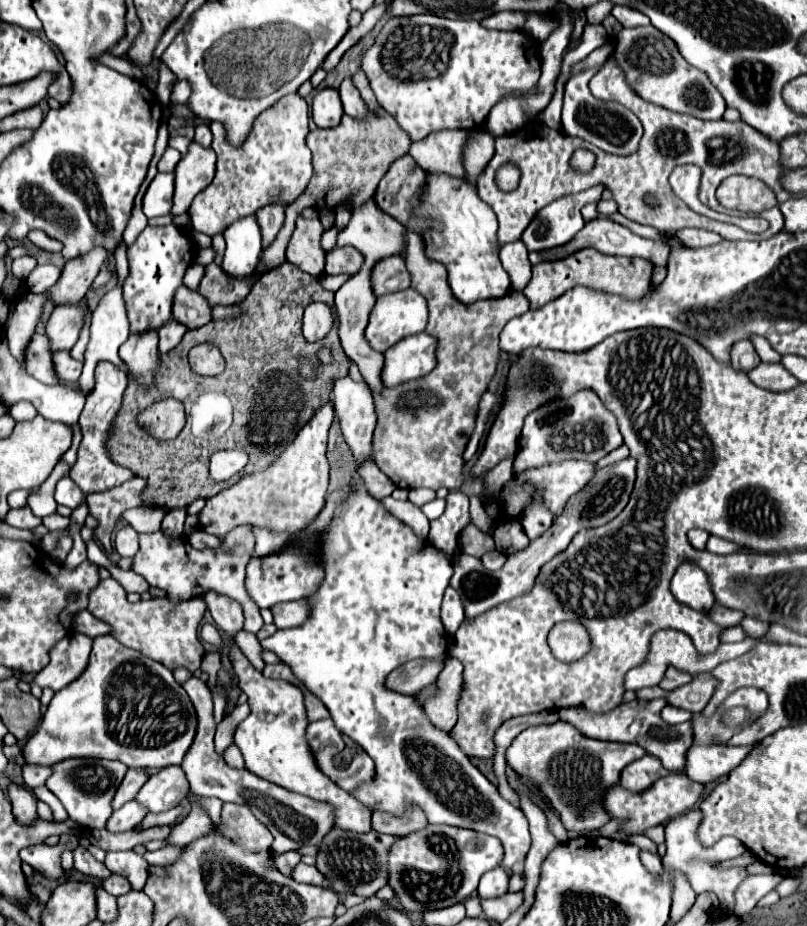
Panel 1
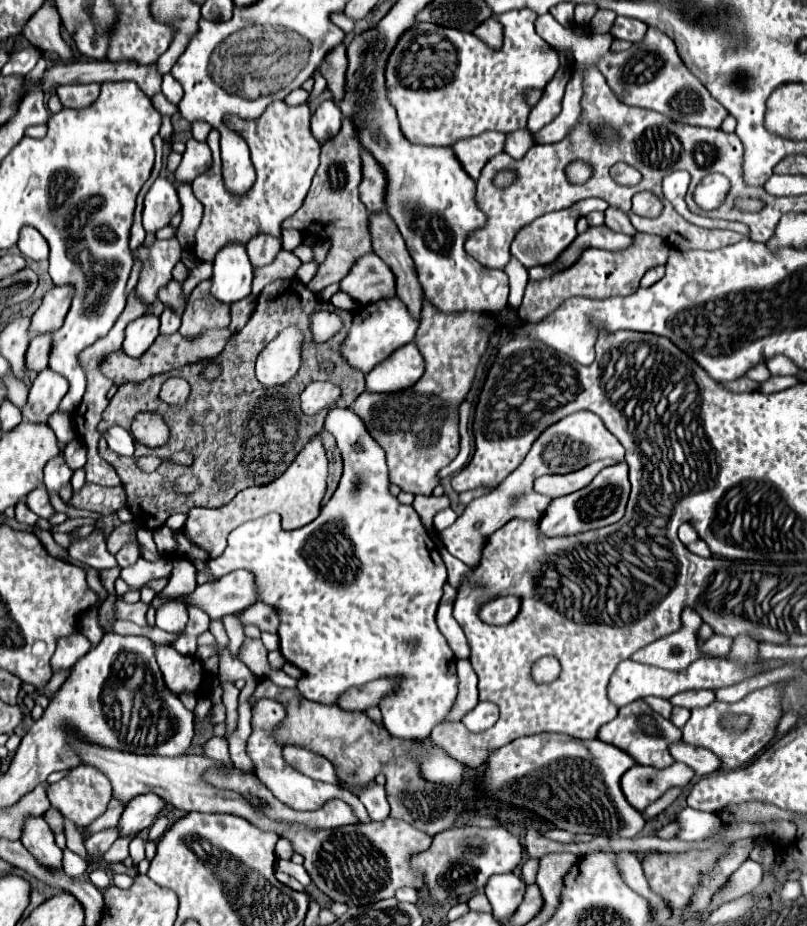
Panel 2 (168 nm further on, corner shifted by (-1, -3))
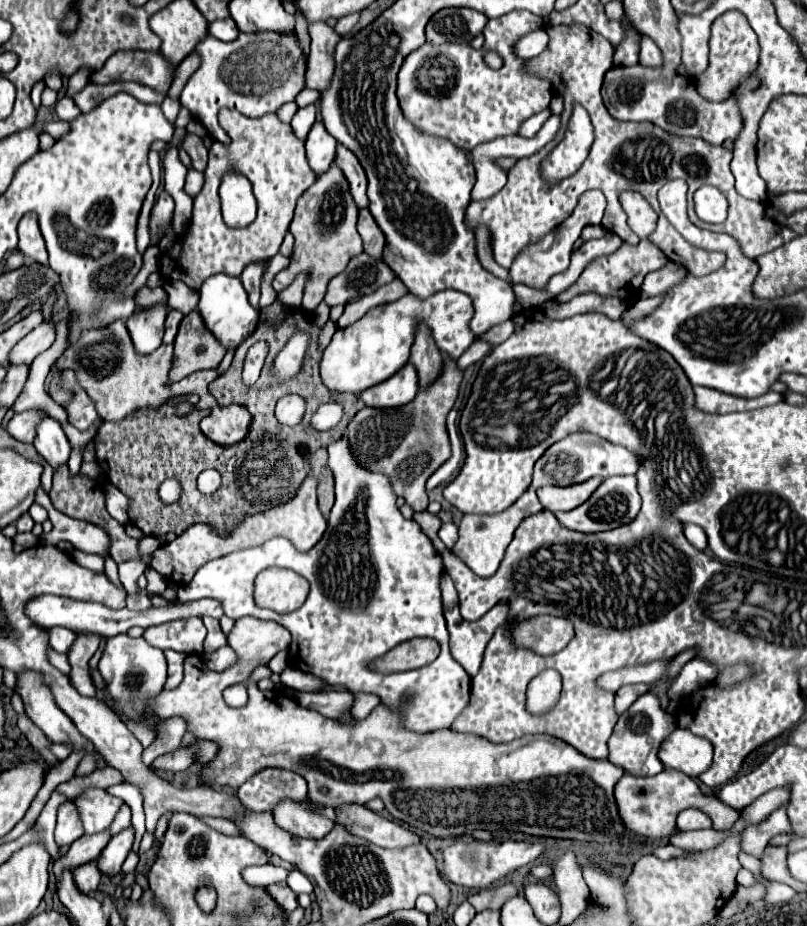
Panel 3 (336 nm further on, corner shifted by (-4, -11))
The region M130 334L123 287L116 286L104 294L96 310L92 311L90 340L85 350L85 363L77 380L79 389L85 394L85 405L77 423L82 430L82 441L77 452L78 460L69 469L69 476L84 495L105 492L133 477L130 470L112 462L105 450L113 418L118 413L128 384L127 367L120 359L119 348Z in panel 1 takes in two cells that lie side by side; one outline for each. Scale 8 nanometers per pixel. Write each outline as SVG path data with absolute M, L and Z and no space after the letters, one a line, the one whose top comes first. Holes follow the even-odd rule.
M116 286L104 294L96 310L92 311L90 340L85 350L85 363L81 375L78 377L79 389L88 395L93 390L94 373L98 362L109 361L122 371L127 371L126 364L120 359L119 348L130 336L130 326L126 313L125 300L123 300L123 287Z
M109 361L98 362L94 373L93 390L85 395L85 405L77 423L82 430L82 441L77 452L78 460L69 469L70 479L80 487L84 495L105 492L133 477L130 470L112 462L105 450L105 442L109 437L113 418L120 408L127 384L127 371L118 369Z

